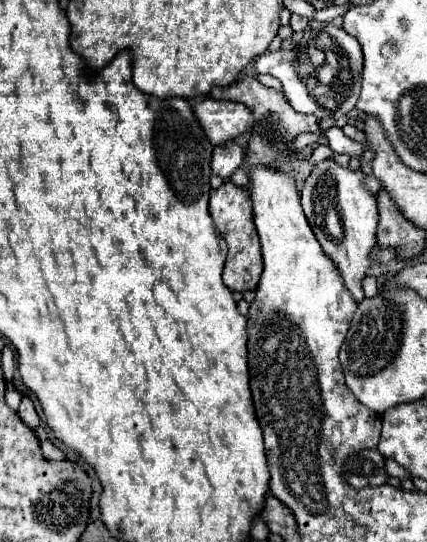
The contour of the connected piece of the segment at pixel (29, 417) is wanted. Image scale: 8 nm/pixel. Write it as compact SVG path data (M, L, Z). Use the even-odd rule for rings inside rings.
M22 395L22 403L20 403L20 409L18 409L18 415L22 417L22 421L30 427L30 429L36 429L40 425L40 417L34 409L34 403L28 395Z

